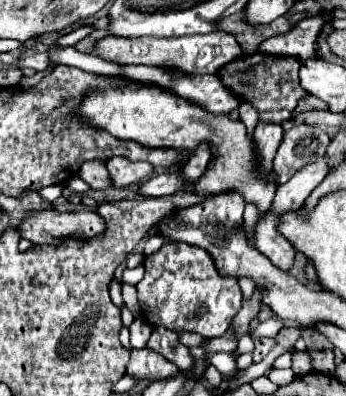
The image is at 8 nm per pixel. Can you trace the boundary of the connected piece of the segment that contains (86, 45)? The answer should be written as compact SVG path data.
M103 28L103 30L93 30L87 38L83 38L81 42L77 42L75 48L77 48L79 52L87 52L87 54L89 54L89 52L95 48L95 42L97 42L99 38L103 38L103 36L109 36L109 32L107 32L105 28Z

